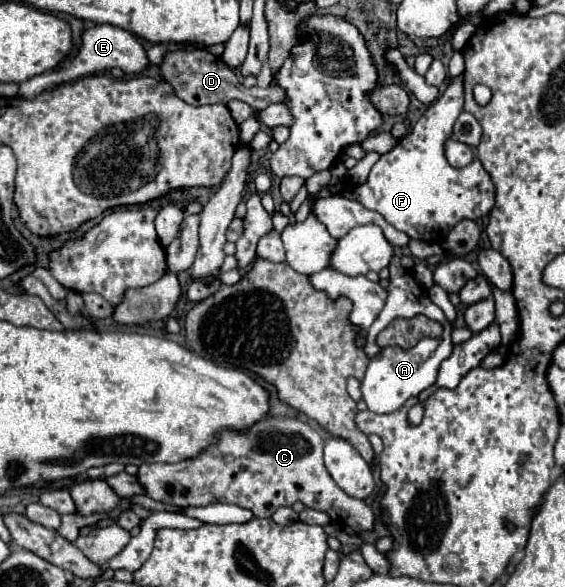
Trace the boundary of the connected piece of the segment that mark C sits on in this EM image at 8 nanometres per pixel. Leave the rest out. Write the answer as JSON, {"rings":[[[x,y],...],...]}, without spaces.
{"rings":[[[263,418],[247,432],[223,430],[219,434],[219,442],[211,444],[197,458],[183,460],[177,464],[143,464],[137,472],[137,482],[143,486],[145,496],[171,504],[171,506],[207,506],[211,504],[211,496],[217,502],[235,504],[253,512],[255,518],[271,518],[271,514],[279,506],[293,506],[293,502],[301,500],[307,508],[315,508],[327,512],[331,516],[331,524],[337,530],[347,534],[359,534],[361,530],[373,528],[373,512],[371,508],[357,498],[347,496],[331,478],[323,464],[323,438],[305,422],[295,418]]]}

